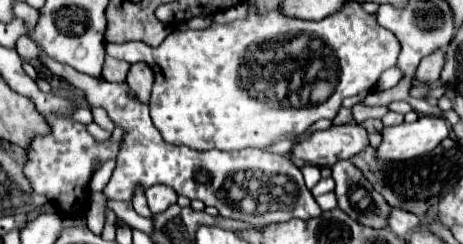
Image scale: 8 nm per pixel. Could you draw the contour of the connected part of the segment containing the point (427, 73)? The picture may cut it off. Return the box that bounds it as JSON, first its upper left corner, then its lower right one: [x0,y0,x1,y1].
[415,50,445,84]

